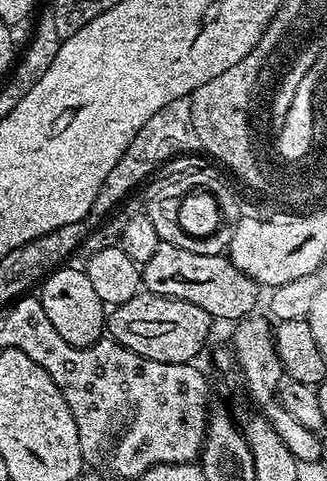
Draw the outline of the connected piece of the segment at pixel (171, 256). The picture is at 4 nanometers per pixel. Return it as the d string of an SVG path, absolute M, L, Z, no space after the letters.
M161 243L151 261L141 267L141 281L144 290L152 295L191 301L199 305L199 309L207 309L207 313L217 321L240 321L258 310L259 284L247 277L247 273L238 269L224 254L191 253L191 249L179 249L179 245Z

